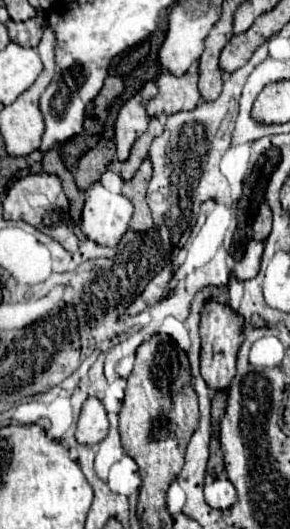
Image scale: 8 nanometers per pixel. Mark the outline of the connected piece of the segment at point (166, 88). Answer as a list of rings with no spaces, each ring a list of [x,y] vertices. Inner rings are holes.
[[[192,63],[192,67],[180,77],[164,69],[156,83],[158,83],[158,95],[146,103],[150,117],[172,115],[176,111],[190,111],[200,101],[198,63]]]

